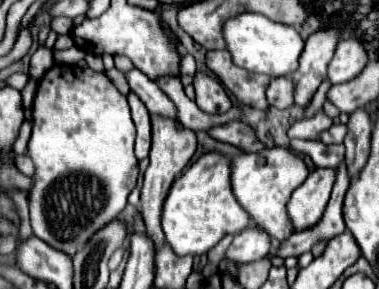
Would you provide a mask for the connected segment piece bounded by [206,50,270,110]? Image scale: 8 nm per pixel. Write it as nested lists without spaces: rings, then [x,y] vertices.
[[[212,50],[206,54],[208,70],[242,102],[252,108],[266,110],[268,102],[264,90],[270,82],[270,76],[252,74],[232,64],[232,58],[226,50]]]

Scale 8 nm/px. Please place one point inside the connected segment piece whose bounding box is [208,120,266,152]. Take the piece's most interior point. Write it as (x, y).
(236, 133)

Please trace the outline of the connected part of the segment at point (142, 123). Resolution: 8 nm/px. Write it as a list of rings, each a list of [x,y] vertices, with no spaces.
[[[130,92],[128,94],[128,104],[132,108],[132,120],[136,124],[136,158],[142,160],[148,156],[150,152],[150,114],[146,110],[146,106],[142,104],[142,100]]]

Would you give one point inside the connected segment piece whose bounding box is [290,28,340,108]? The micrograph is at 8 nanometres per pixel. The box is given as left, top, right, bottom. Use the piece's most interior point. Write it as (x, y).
(319, 49)

